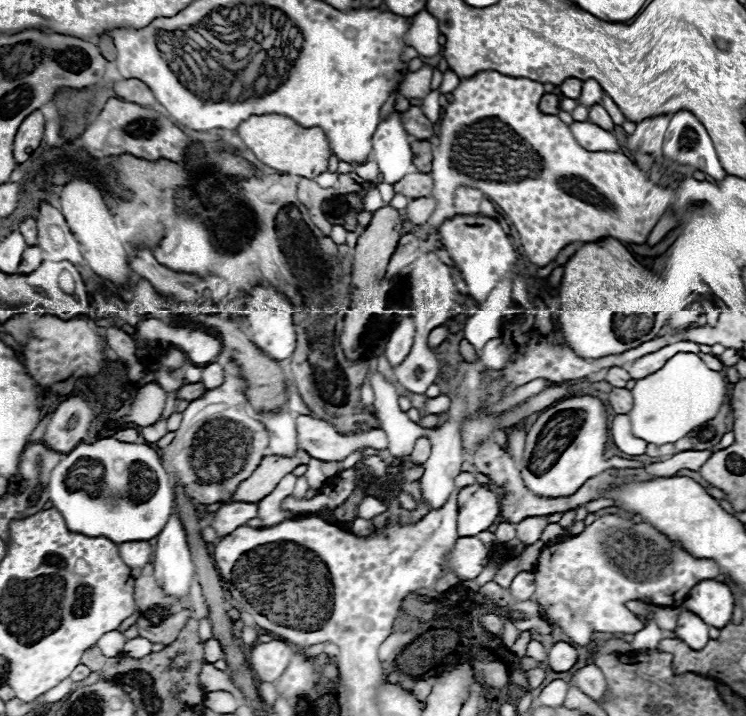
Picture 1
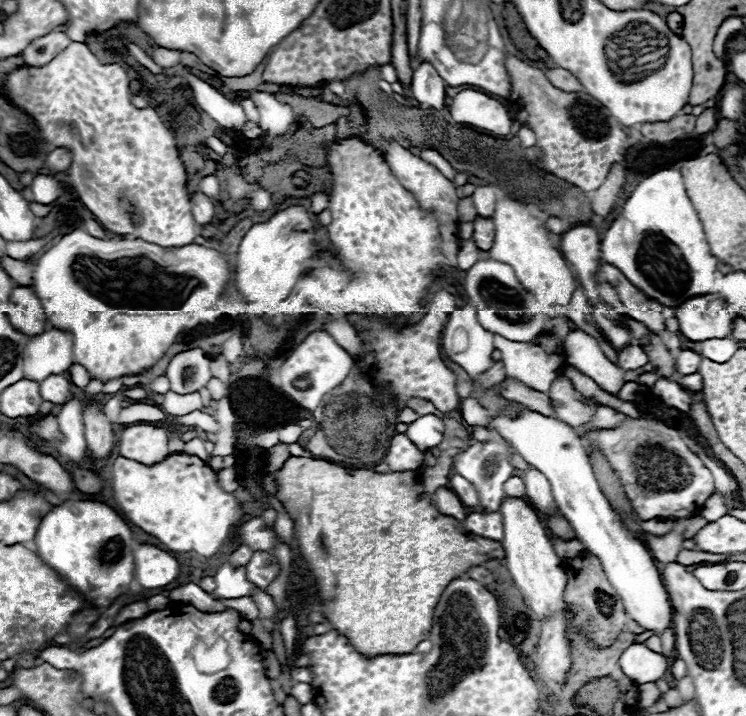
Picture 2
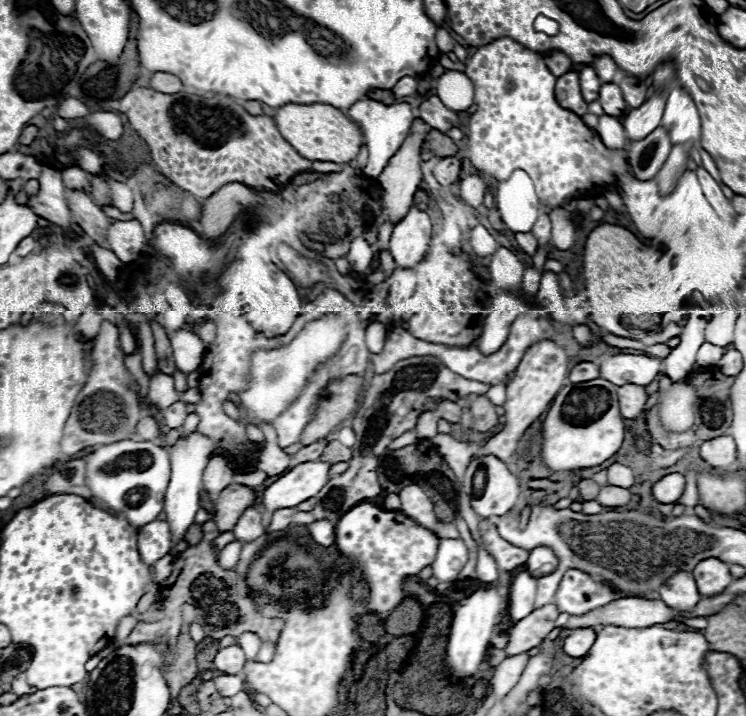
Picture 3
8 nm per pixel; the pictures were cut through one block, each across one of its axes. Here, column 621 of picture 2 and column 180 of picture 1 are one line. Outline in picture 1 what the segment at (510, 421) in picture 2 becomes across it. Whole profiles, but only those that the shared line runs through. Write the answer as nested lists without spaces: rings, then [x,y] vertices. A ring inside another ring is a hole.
[[[178,512],[170,516],[164,530],[156,538],[158,544],[152,562],[154,576],[166,590],[166,594],[186,598],[190,592],[190,580],[194,576],[194,564]]]

